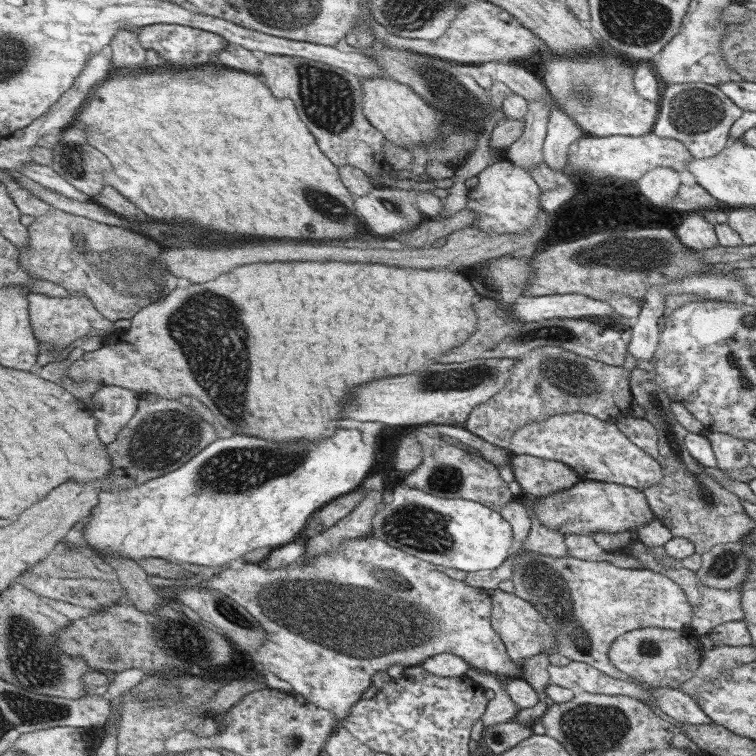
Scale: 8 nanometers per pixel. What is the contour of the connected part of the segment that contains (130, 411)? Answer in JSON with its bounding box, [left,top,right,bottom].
[93,384,141,446]

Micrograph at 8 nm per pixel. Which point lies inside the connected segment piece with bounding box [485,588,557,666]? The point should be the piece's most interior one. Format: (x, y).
(524, 633)

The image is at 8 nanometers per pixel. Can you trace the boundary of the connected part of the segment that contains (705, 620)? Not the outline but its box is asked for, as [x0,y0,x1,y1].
[687,580,743,634]

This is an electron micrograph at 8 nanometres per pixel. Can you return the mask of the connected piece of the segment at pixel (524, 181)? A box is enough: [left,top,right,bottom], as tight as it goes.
[469,160,541,232]

